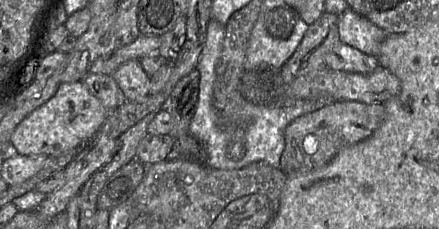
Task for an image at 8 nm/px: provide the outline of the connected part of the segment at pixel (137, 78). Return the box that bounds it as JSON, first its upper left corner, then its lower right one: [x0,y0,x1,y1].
[112,59,151,101]

